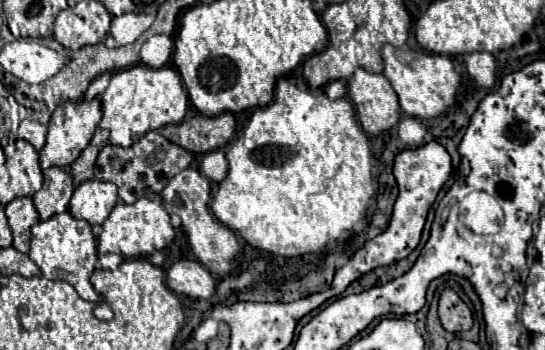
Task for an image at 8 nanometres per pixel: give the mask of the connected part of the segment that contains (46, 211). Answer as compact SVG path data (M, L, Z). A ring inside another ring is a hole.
M57 166L43 170L43 178L43 188L33 194L33 204L41 220L49 220L53 214L67 212L75 186L71 176Z

